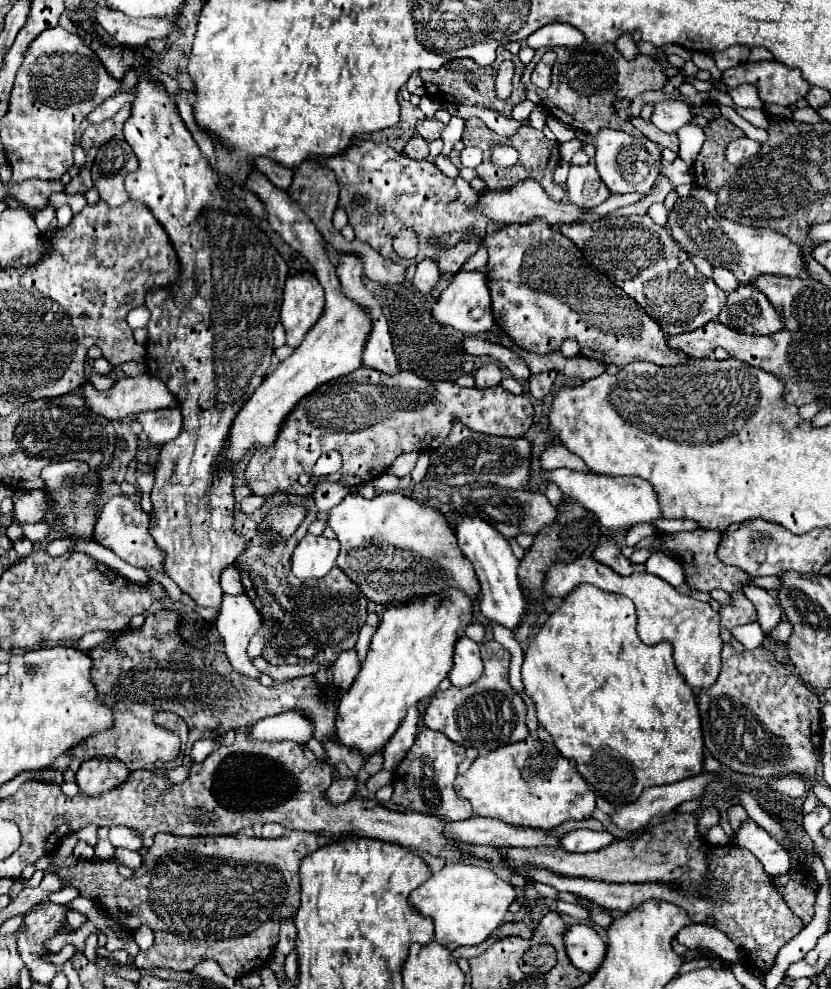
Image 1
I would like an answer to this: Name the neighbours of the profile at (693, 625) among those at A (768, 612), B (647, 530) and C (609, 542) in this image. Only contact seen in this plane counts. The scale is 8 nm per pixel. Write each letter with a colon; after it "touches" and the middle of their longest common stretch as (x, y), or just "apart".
A: apart
B: apart
C: touches (612, 569)

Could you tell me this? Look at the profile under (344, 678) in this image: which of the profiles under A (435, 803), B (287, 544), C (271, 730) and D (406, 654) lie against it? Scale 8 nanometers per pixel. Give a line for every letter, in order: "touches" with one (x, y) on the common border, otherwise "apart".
A: apart
B: touches (340, 653)
C: apart
D: touches (354, 679)

